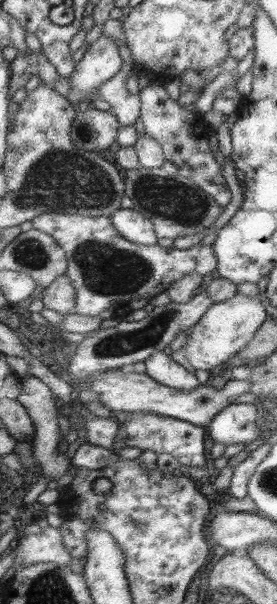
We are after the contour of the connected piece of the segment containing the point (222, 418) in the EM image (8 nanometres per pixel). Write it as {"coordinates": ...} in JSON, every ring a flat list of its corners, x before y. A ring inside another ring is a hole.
{"coordinates":[[230,403,212,416,208,423,209,438,224,446,254,442,260,437,260,429,254,423,257,418,254,403]]}

